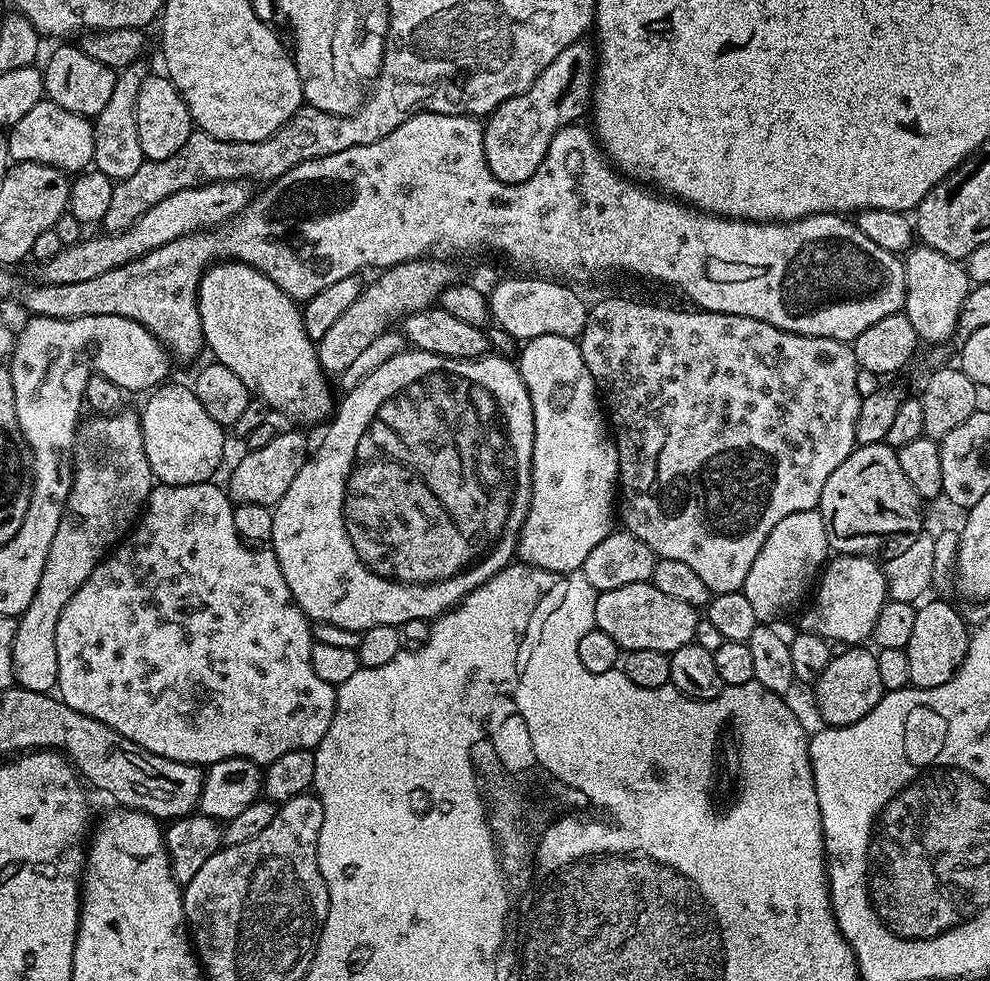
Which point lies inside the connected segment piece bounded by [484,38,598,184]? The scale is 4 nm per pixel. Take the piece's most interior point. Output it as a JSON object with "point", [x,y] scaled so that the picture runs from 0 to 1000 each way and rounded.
{"point":[522,137]}

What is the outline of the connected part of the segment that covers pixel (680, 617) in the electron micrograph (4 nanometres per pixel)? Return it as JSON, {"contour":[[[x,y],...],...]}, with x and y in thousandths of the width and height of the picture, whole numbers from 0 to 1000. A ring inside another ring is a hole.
{"contour":[[[658,593],[624,597],[605,604],[600,630],[601,639],[616,646],[616,650],[620,650],[622,657],[630,665],[665,663],[676,667],[702,653],[703,639],[708,631],[701,618],[685,614],[685,610],[677,610],[677,606],[669,606],[669,601]]]}

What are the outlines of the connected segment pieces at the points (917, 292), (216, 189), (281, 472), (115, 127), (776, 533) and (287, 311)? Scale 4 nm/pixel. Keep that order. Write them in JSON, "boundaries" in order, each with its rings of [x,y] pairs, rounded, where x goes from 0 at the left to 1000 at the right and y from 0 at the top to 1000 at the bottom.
{"boundaries":[[[[922,251],[912,262],[915,279],[915,304],[911,315],[926,344],[937,351],[949,351],[966,341],[966,329],[972,316],[972,308],[978,302],[980,286],[977,272],[971,266],[956,263],[947,255]]],[[[216,183],[212,188],[201,188],[199,192],[180,194],[172,202],[164,202],[143,222],[123,236],[109,236],[105,241],[83,243],[77,249],[67,249],[55,263],[43,266],[36,277],[36,285],[41,290],[66,290],[67,287],[88,287],[115,275],[127,271],[180,243],[194,236],[217,234],[241,220],[256,203],[252,189],[244,183]]],[[[280,439],[269,455],[247,460],[247,465],[234,477],[228,501],[238,514],[260,514],[275,518],[293,499],[293,491],[301,487],[301,479],[311,470],[313,453],[303,440]]],[[[140,61],[120,72],[115,86],[115,93],[107,104],[106,111],[94,121],[95,133],[95,163],[98,174],[107,177],[114,186],[120,186],[131,180],[145,167],[142,146],[139,143],[138,104],[143,84],[149,76],[146,62]]],[[[827,521],[794,524],[794,528],[778,540],[778,548],[770,552],[770,561],[766,561],[766,569],[762,569],[762,577],[758,577],[749,600],[766,632],[780,634],[783,628],[802,619],[812,607],[815,609],[837,567],[836,545]]],[[[227,265],[215,268],[206,276],[202,284],[202,327],[206,337],[206,349],[209,358],[214,358],[217,370],[232,373],[244,389],[262,407],[268,408],[272,417],[288,420],[295,428],[303,432],[319,432],[322,428],[330,429],[337,420],[335,400],[331,397],[332,384],[323,373],[319,364],[319,351],[309,340],[307,320],[304,311],[287,297],[269,279],[240,265]]]]}

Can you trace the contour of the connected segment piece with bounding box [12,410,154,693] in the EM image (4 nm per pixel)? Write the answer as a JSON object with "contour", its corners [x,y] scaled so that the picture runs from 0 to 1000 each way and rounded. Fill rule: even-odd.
{"contour":[[[122,418],[112,422],[93,422],[78,435],[77,456],[75,458],[75,476],[73,478],[73,498],[69,505],[69,511],[63,524],[63,532],[59,532],[59,544],[55,544],[55,552],[51,552],[51,565],[46,565],[46,581],[42,581],[42,590],[38,592],[38,601],[34,601],[34,614],[26,618],[26,622],[16,632],[16,645],[12,655],[12,688],[15,696],[26,703],[35,705],[52,706],[57,701],[59,691],[59,654],[57,653],[57,643],[59,642],[59,630],[63,630],[63,622],[67,622],[67,614],[79,606],[83,593],[91,589],[91,585],[101,576],[101,572],[110,566],[132,543],[139,527],[143,522],[143,515],[148,511],[156,496],[156,486],[152,479],[152,471],[147,471],[147,455],[143,451],[143,434],[140,423],[136,419]]]}

